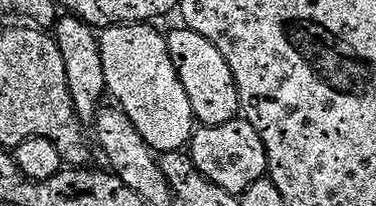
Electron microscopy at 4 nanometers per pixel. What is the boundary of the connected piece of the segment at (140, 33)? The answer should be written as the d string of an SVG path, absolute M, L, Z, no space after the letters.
M145 24L114 25L99 34L99 42L107 92L116 95L119 107L127 113L153 151L160 155L181 152L185 148L183 145L192 137L194 114L186 87L182 87L176 65L168 51L165 34Z

